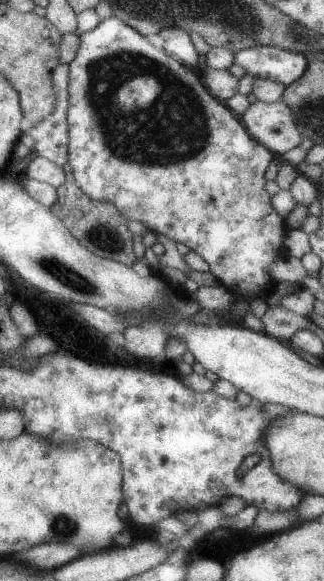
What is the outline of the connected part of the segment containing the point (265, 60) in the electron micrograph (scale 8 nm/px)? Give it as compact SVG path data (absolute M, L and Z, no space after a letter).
M260 45L236 51L233 53L233 63L253 77L288 86L304 74L308 60L300 53Z

